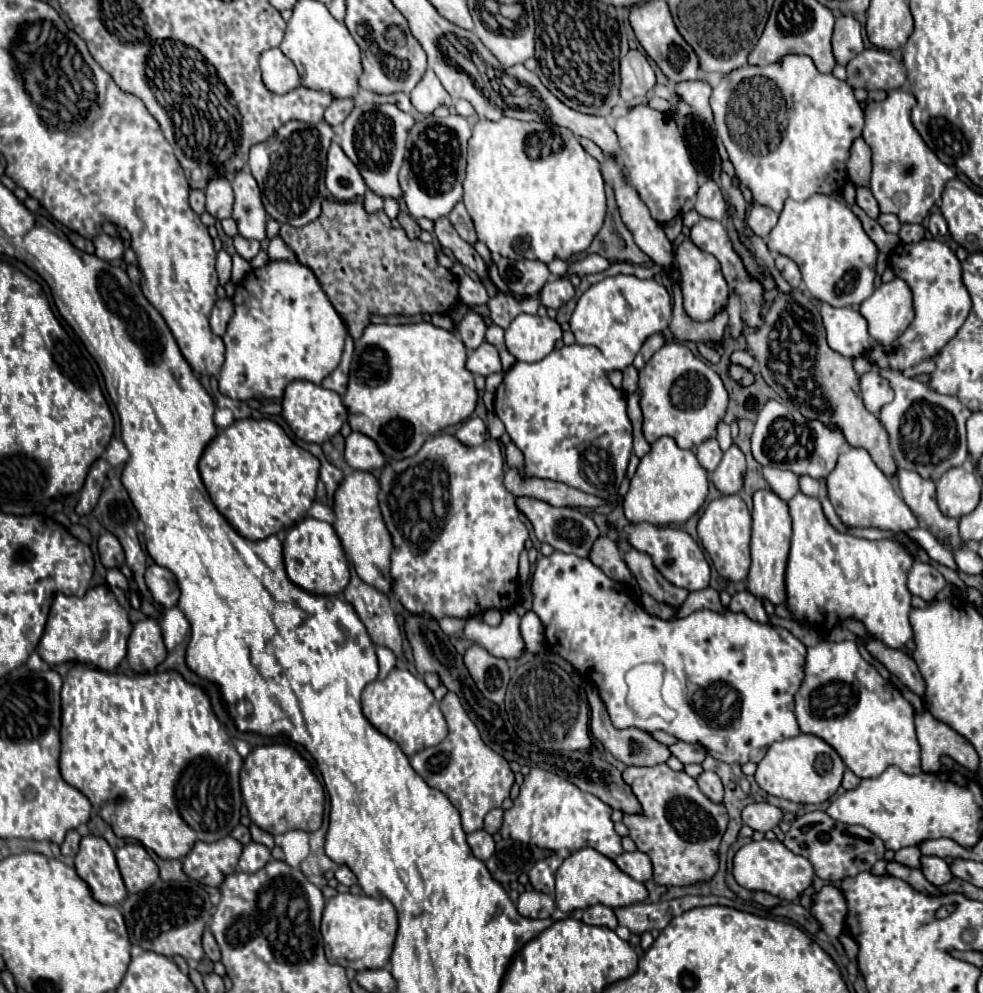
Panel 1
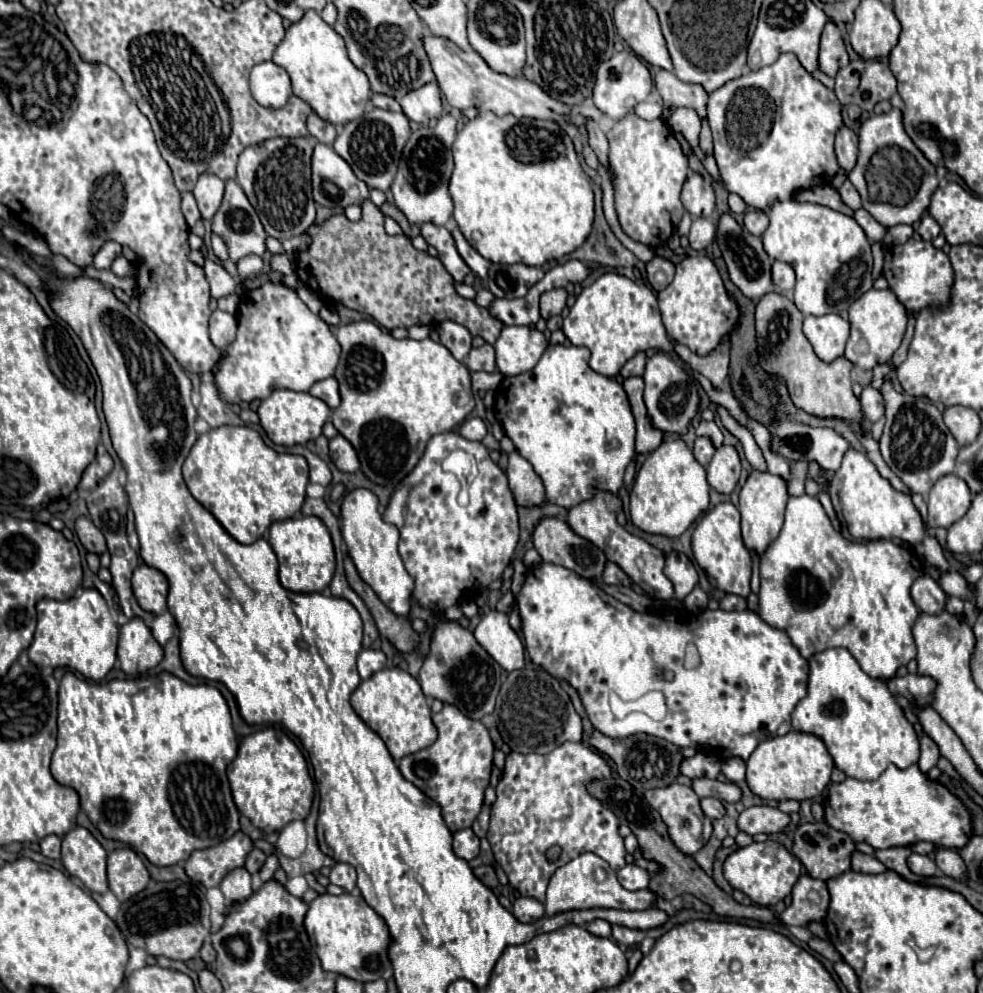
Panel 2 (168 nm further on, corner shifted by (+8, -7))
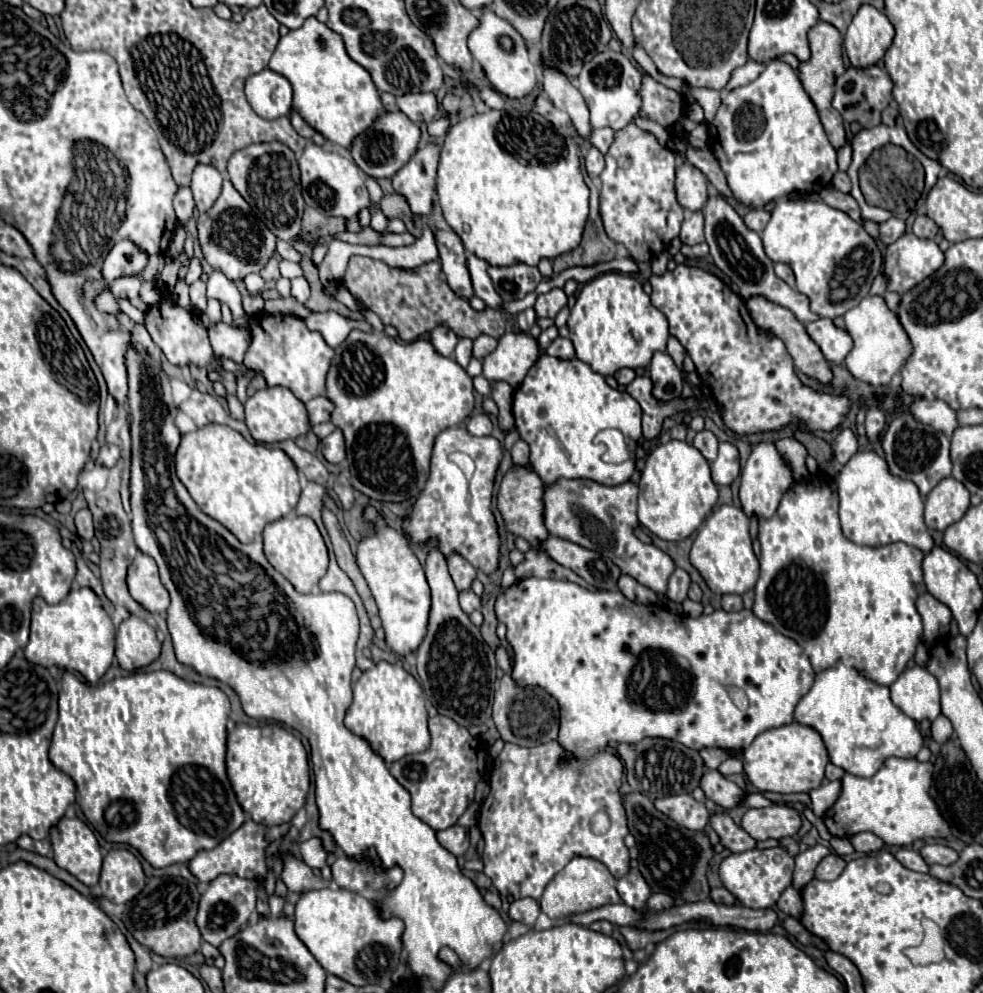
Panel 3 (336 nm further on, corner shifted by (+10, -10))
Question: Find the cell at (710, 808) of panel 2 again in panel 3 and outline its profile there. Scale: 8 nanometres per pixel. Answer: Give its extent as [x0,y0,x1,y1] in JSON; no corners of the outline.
[711,812,755,852]

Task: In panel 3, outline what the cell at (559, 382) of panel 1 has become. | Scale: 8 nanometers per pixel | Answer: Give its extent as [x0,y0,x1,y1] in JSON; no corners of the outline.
[513,354,641,486]

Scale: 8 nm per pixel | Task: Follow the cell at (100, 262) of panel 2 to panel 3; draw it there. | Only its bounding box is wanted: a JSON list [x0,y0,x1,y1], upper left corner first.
[103,242,147,282]

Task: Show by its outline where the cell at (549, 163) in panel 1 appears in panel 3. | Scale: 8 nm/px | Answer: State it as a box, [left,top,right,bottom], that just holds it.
[437,108,589,266]

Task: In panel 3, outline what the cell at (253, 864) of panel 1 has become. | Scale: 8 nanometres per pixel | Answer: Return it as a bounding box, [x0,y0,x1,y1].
[197,874,257,946]

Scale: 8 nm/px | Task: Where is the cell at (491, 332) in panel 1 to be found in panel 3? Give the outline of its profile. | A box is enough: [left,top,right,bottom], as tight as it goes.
[455,338,473,368]

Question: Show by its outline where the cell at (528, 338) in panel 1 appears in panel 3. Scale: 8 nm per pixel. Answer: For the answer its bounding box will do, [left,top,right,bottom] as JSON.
[483,332,539,388]

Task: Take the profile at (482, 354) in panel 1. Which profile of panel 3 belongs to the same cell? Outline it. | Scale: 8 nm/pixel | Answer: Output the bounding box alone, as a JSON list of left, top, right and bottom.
[473,334,497,360]

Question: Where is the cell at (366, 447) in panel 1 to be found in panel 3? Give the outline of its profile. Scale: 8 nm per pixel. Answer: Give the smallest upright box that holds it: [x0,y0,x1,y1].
[321,430,345,464]

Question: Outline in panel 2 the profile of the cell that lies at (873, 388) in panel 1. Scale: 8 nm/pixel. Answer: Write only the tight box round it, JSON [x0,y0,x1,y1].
[861,387,885,423]

